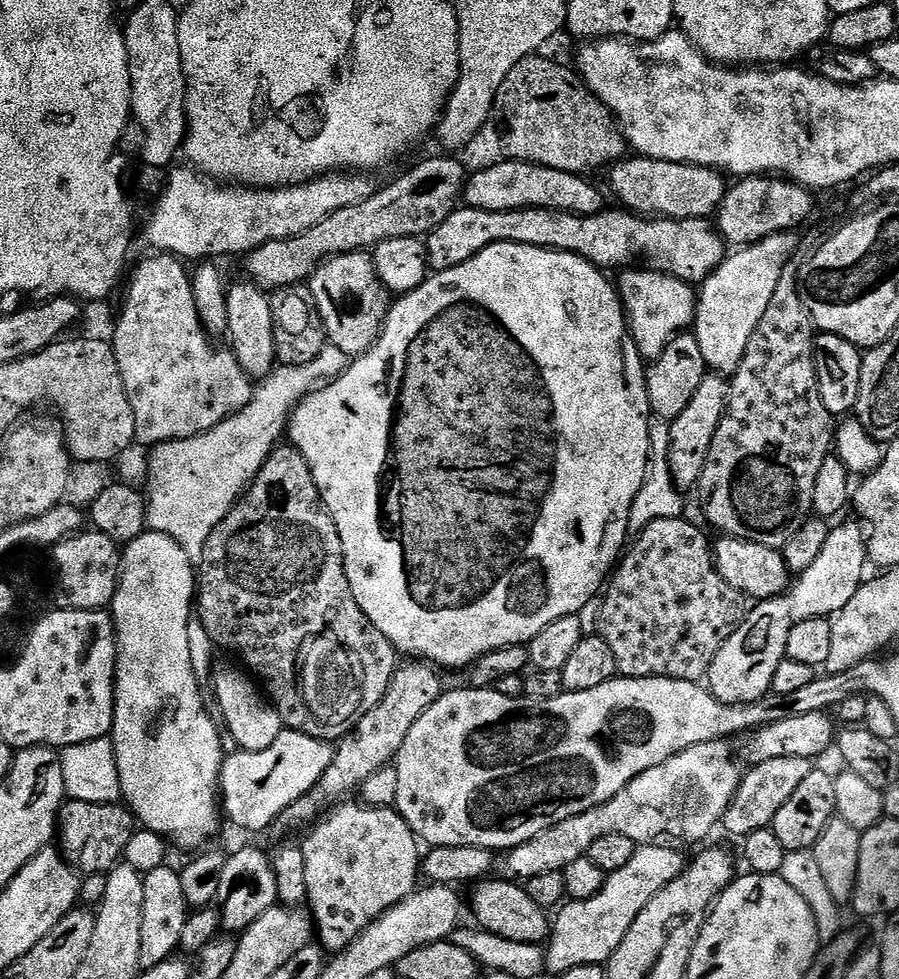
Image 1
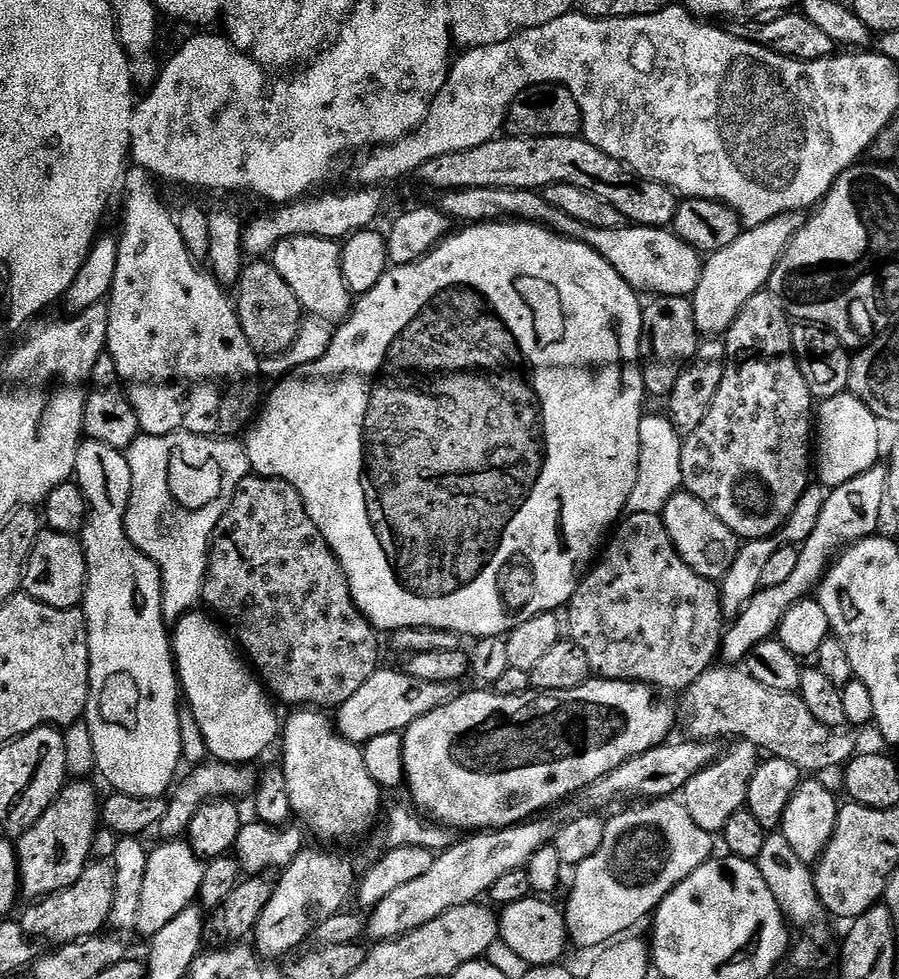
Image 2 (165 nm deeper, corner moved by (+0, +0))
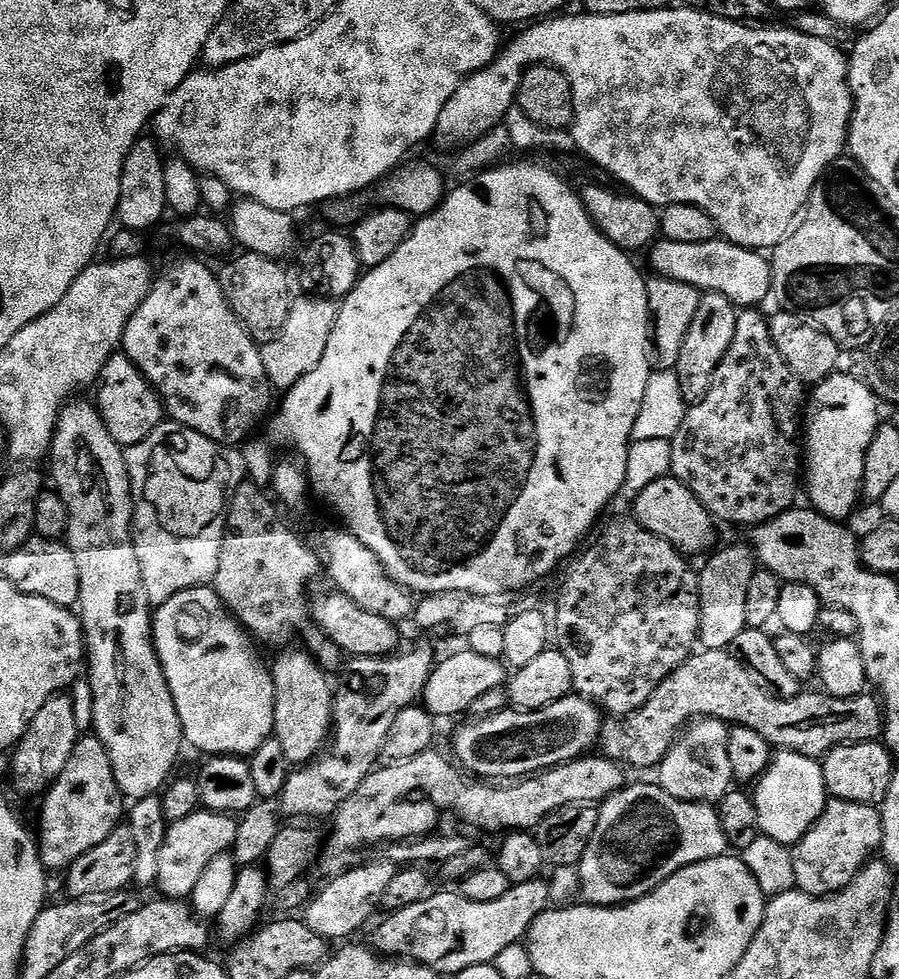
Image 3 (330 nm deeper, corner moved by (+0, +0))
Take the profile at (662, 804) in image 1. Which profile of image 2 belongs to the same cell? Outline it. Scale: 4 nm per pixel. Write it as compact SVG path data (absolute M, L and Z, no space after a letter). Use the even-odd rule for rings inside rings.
M548 818L525 820L523 824L509 828L476 830L465 835L468 836L465 840L457 839L452 847L445 848L436 856L430 871L421 874L415 882L398 886L398 890L382 898L382 902L371 909L366 920L367 935L372 935L371 939L376 942L397 940L410 930L418 930L418 926L426 926L426 922L434 922L434 918L446 914L446 910L475 904L487 897L498 878L510 874L510 870L527 869L530 858L555 841L557 821L544 819Z

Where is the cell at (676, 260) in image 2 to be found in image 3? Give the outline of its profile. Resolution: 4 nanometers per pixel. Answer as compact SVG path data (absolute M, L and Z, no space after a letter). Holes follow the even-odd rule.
M717 238L715 240L711 240L710 242L702 242L702 243L684 243L684 242L670 242L666 239L659 239L658 244L655 244L649 249L648 254L650 254L650 264L654 268L652 269L657 275L668 277L671 280L684 282L686 285L694 286L695 288L699 289L701 292L716 292L721 293L724 297L730 298L732 303L737 306L738 308L752 308L758 306L765 297L768 298L769 294L771 293L771 286L772 286L772 270L771 270L771 263L763 256L759 251L749 249L749 248L742 248L738 247L737 244L732 244L728 240L723 238Z

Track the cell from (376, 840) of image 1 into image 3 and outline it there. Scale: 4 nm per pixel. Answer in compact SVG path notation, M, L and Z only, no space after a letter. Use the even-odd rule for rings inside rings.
M307 651L279 653L276 661L271 661L272 681L274 682L274 738L282 742L282 750L286 750L286 758L289 765L303 766L309 760L321 755L322 749L329 743L332 734L332 702L334 688L328 685L329 673L316 663L315 659Z

